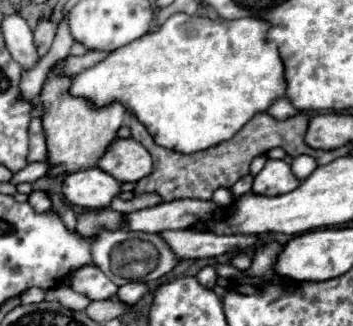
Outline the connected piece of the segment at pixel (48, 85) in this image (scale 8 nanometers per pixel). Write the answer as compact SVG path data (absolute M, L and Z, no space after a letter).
M49 74L49 80L45 82L39 100L43 106L43 128L45 128L45 140L47 140L47 176L55 178L61 174L73 174L85 168L97 166L97 162L107 152L109 144L117 138L117 130L123 124L125 108L119 102L113 102L103 108L93 108L83 98L73 98L69 94L71 78L61 78L57 74Z

